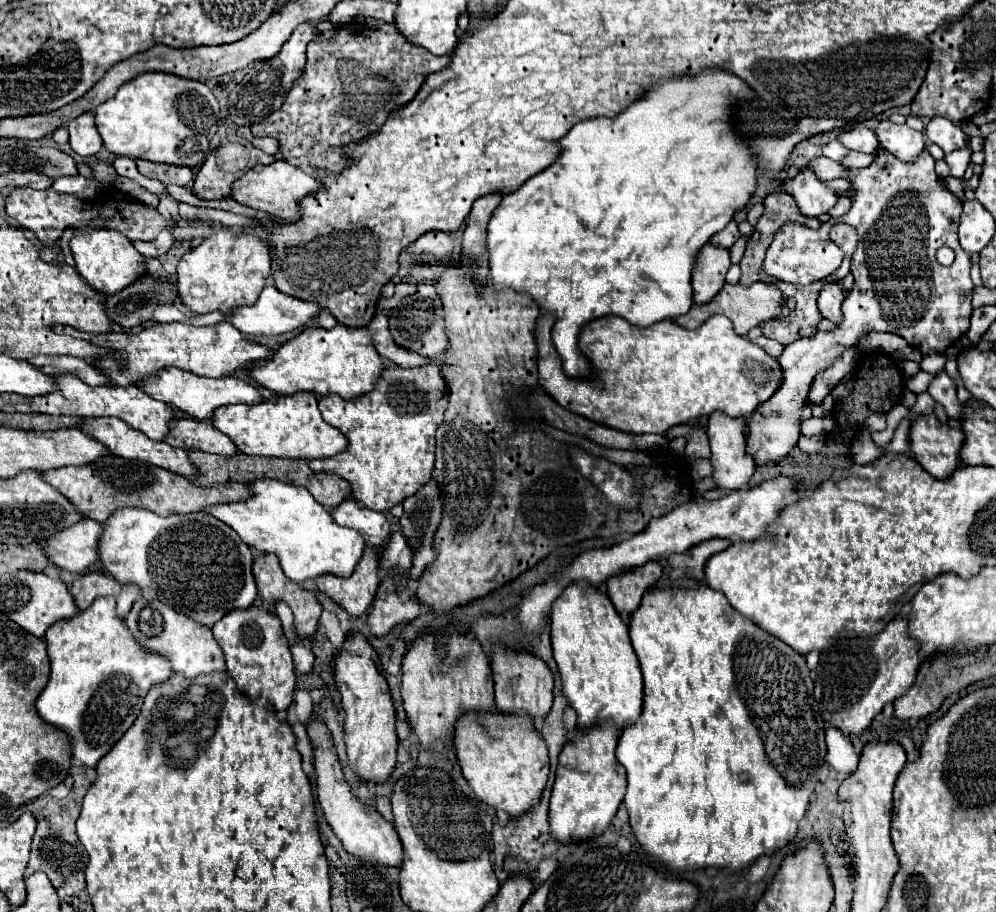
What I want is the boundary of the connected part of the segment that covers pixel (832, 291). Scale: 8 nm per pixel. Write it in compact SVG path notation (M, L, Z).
M825 283L819 293L819 299L817 299L821 315L837 325L843 319L843 315L841 315L843 299L845 299L845 293L839 283Z

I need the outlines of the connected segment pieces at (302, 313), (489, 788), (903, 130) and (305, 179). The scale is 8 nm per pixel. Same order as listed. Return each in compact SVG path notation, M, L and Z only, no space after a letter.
M269 281L265 285L265 289L261 291L259 299L249 305L249 307L239 307L235 309L231 315L225 315L221 311L215 311L215 313L205 313L205 315L195 315L195 313L175 313L175 307L159 307L155 313L153 313L153 319L159 321L159 323L171 323L171 321L183 321L183 323L189 323L189 325L213 325L213 323L221 323L221 321L229 321L231 325L235 325L241 333L247 333L247 335L277 335L277 333L285 333L285 331L293 331L297 327L303 327L307 323L317 323L325 329L331 329L333 327L333 315L329 313L329 309L325 309L323 305L319 305L317 301L303 301L303 299L297 299L297 297L291 297L283 291L279 291L275 287L273 281Z
M499 711L487 715L463 715L455 729L455 751L469 787L473 789L477 799L487 803L489 807L507 811L509 817L521 817L535 805L537 799L541 799L549 777L549 757L545 741L539 737L527 715L503 715Z
M881 121L875 129L877 139L881 143L883 149L887 149L889 153L893 153L897 159L901 161L915 161L923 149L925 149L925 141L923 141L923 133L907 127L907 125L893 125L889 121Z
M281 159L281 161L273 161L271 165L255 165L243 177L239 177L233 185L233 199L247 207L269 211L269 213L281 217L283 221L295 223L295 221L299 221L299 201L303 197L307 197L309 193L323 191L323 189L325 189L323 183L319 183L315 177L299 171L297 167L293 167L285 159Z

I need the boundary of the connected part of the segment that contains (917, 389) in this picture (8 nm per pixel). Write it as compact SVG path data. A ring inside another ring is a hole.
M919 369L919 373L917 375L913 375L911 379L907 379L907 389L911 389L913 393L921 393L921 391L925 391L927 387L929 387L929 383L935 379L935 373L927 373L927 371L923 371L923 369Z

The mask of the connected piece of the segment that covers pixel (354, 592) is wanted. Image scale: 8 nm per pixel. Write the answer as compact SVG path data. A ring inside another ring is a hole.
M367 547L367 555L363 555L359 567L355 567L351 579L331 579L331 575L325 575L323 579L317 579L317 589L343 607L353 619L361 617L371 605L379 585L377 567L379 557L373 547Z

